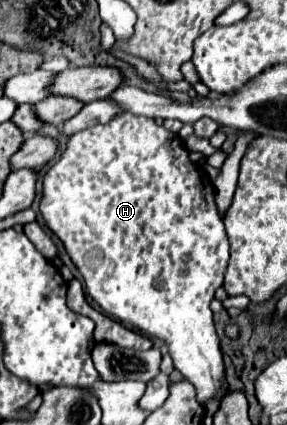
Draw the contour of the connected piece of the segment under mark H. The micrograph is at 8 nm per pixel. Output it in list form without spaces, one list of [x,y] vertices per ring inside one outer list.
[[[124,112],[108,124],[74,134],[60,160],[48,170],[40,200],[48,228],[62,240],[68,256],[80,270],[88,296],[124,326],[168,344],[176,370],[196,388],[198,404],[226,396],[224,360],[210,302],[224,282],[230,244],[216,212],[214,186],[200,164],[190,162],[182,140],[158,126],[152,118]]]

